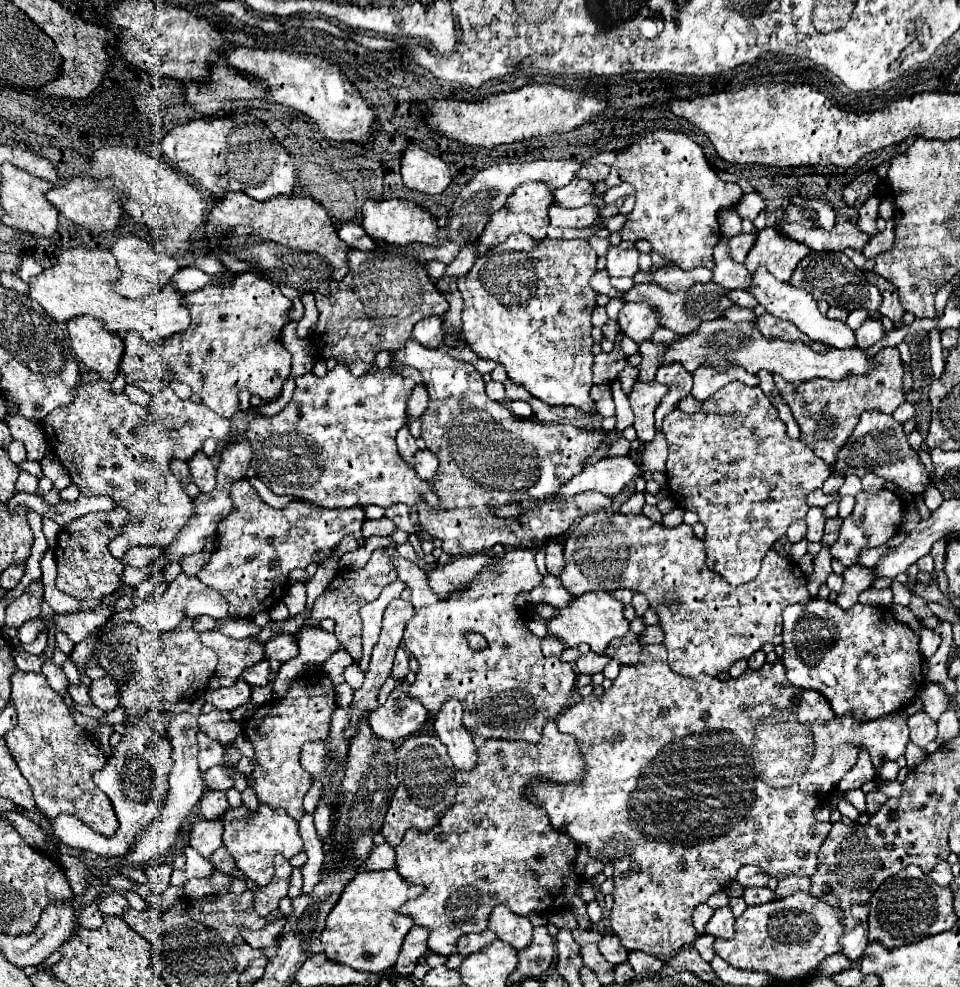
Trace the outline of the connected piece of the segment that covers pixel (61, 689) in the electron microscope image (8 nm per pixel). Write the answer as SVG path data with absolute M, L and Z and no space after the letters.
M46 658L46 660L44 660L44 664L42 664L42 674L48 678L48 684L50 684L58 694L66 694L68 680L66 680L62 668L52 662L52 658Z

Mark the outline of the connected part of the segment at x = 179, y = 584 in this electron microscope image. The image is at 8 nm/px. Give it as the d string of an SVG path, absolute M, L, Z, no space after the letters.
M180 574L168 586L166 596L158 604L156 604L156 600L148 600L148 602L136 600L136 608L132 612L114 614L112 620L114 620L114 624L130 620L130 622L136 622L148 630L172 630L180 624L182 618L198 618L198 616L212 616L216 620L224 620L228 616L228 602L224 600L224 596L220 596L220 592L216 592L216 588L208 588L196 576Z

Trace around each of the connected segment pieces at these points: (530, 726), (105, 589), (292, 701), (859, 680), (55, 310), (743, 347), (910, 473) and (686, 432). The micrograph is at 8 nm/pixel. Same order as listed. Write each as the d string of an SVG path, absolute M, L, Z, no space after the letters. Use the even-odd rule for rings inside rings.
M386 548L386 552L396 564L398 578L406 582L408 588L412 590L410 602L416 610L416 614L404 626L404 638L402 638L408 652L414 654L414 658L420 662L416 682L408 688L408 696L424 704L424 708L428 710L428 720L436 718L436 712L448 698L458 698L464 706L464 718L462 718L464 728L468 728L468 732L472 734L480 734L484 740L494 738L494 740L526 740L532 744L540 742L544 724L548 720L554 720L566 706L568 698L572 696L576 688L576 674L572 670L572 664L560 660L564 644L556 640L556 636L538 638L532 632L528 632L524 622L530 612L516 610L512 606L514 598L520 592L534 590L542 582L542 576L536 570L534 556L530 554L532 550L518 548L506 552L504 558L496 558L492 566L482 570L482 574L472 582L468 592L456 594L448 600L436 600L436 594L428 586L426 572L418 568L416 562L402 558L396 552L396 548ZM470 632L478 632L486 638L484 650L470 648L466 640L466 634Z
M116 506L110 512L94 512L80 516L72 520L72 524L60 528L58 548L56 548L56 566L58 566L56 588L80 600L86 598L102 600L104 596L114 594L114 590L120 588L120 574L124 566L120 560L116 560L110 554L108 542L122 532L122 526L126 522L128 522L128 512Z
M316 676L314 682L294 680L288 694L278 702L260 706L256 714L246 722L246 736L254 744L254 792L260 802L272 808L284 808L288 816L300 822L304 816L302 800L312 786L310 774L300 766L300 746L310 740L326 738L330 728L330 716L336 710L334 684L328 676Z
M812 598L806 604L784 608L784 668L788 680L798 688L812 688L826 696L836 716L852 712L858 720L874 720L896 710L902 710L924 684L922 654L918 638L910 626L898 622L890 610L878 606L856 604L850 610L842 610L828 600Z
M68 248L58 256L58 262L54 266L42 270L38 276L30 280L26 294L32 300L36 300L48 312L48 316L56 322L68 322L76 316L94 316L104 324L108 332L120 334L120 332L136 330L148 342L168 338L188 328L190 314L182 306L184 296L176 292L172 284L164 286L162 294L128 300L110 288L116 276L120 276L120 270L110 250Z
M720 318L720 320L702 324L696 332L676 342L670 342L658 366L670 366L670 364L682 364L690 374L704 364L714 368L730 368L732 364L738 364L746 368L746 372L750 374L768 370L770 374L780 374L786 382L804 382L814 378L844 380L844 376L868 374L872 368L876 368L878 362L874 356L868 356L860 348L848 348L848 350L828 348L826 352L816 352L810 348L810 344L800 340L796 342L786 342L780 338L768 340L756 328L756 322L730 322L726 318Z
M868 410L860 416L860 422L852 434L852 438L848 440L848 444L838 452L838 460L834 464L834 472L836 474L856 474L858 478L862 478L868 472L878 474L884 480L892 480L898 484L898 488L902 490L910 490L912 494L922 492L928 484L930 478L918 458L918 454L910 448L904 428L900 422L896 422L892 416L876 412L876 410Z
M736 380L708 398L696 414L680 410L670 412L662 422L662 434L668 442L668 492L678 498L676 504L680 508L698 514L706 528L706 566L726 578L732 586L750 582L760 572L760 562L772 544L786 534L794 520L806 518L806 512L810 510L806 504L808 492L822 488L832 472L808 444L788 438L786 426L778 418L778 410L758 386L752 388Z

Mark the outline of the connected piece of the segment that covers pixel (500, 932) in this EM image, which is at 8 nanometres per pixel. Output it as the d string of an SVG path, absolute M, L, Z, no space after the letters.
M496 906L490 914L488 928L496 932L496 936L510 944L516 950L526 948L532 942L532 924L528 918L514 914L506 906Z

